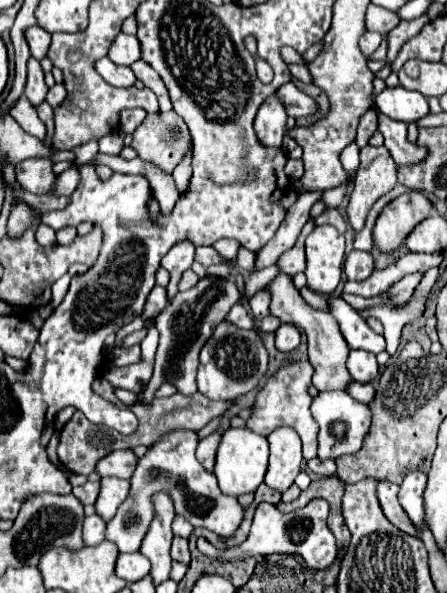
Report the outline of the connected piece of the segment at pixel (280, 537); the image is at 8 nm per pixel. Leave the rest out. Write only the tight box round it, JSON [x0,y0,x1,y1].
[198,498,336,570]

